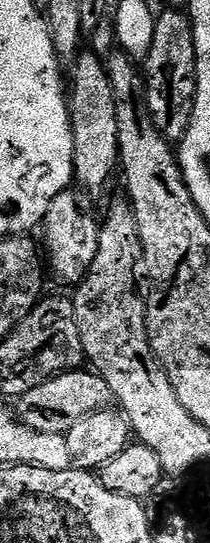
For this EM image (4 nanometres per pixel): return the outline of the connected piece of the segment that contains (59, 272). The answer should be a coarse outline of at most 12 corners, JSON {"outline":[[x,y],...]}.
{"outline":[[74,190],[41,224],[47,269],[83,282],[99,248],[99,223]]}

